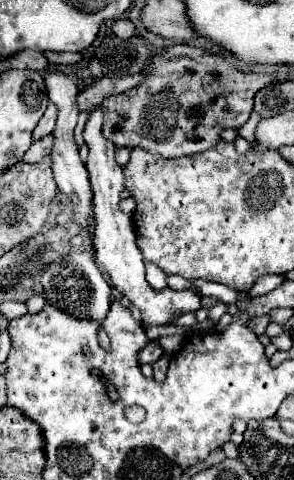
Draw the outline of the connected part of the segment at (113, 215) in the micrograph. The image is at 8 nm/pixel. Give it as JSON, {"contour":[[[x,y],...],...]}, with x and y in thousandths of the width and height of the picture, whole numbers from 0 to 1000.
{"contour":[[[330,221],[330,229],[316,229],[316,238],[303,238],[303,250],[296,250],[289,271],[282,271],[282,288],[289,288],[289,300],[303,308],[296,358],[303,358],[310,396],[316,396],[316,454],[323,454],[316,533],[323,533],[323,546],[364,563],[378,592],[418,617],[432,617],[446,625],[446,633],[459,633],[480,646],[480,658],[493,671],[507,671],[520,679],[588,671],[602,650],[677,646],[684,642],[684,617],[663,604],[595,608],[595,604],[568,600],[554,608],[527,608],[500,592],[486,533],[480,533],[473,517],[459,513],[459,479],[446,467],[446,450],[432,450],[405,438],[405,417],[412,417],[405,408],[425,392],[425,363],[418,363],[418,350],[391,338],[391,329],[384,329],[391,304],[350,283],[344,263],[350,263],[350,229],[344,229],[344,221]]]}

